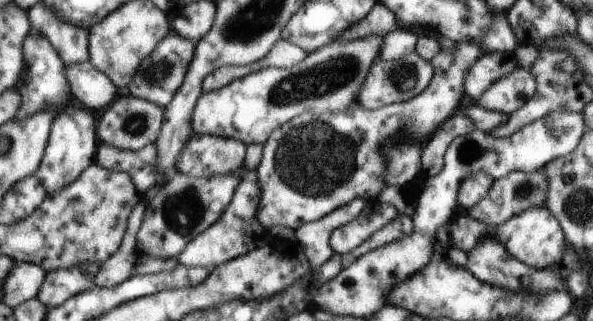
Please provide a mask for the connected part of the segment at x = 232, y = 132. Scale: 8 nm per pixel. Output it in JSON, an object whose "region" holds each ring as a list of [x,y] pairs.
{"region":[[[369,35],[352,41],[333,40],[320,49],[307,53],[305,58],[288,69],[267,67],[243,78],[234,80],[220,89],[201,93],[192,110],[192,130],[198,135],[215,135],[228,139],[238,139],[246,146],[264,144],[272,134],[298,114],[340,113],[351,108],[356,102],[360,86],[368,70],[379,58],[380,46],[386,36]]]}

